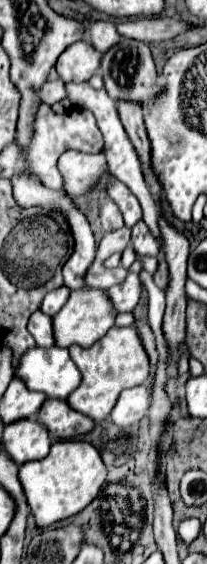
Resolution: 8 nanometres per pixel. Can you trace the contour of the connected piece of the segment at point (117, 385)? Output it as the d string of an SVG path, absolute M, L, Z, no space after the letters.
M134 325L132 327L112 327L100 341L96 341L88 349L80 345L72 345L70 357L82 373L82 383L78 385L76 391L68 395L66 401L72 409L90 417L92 421L104 421L110 415L112 407L116 405L120 391L136 387L136 385L144 385L150 373L148 355L144 351L144 345Z

